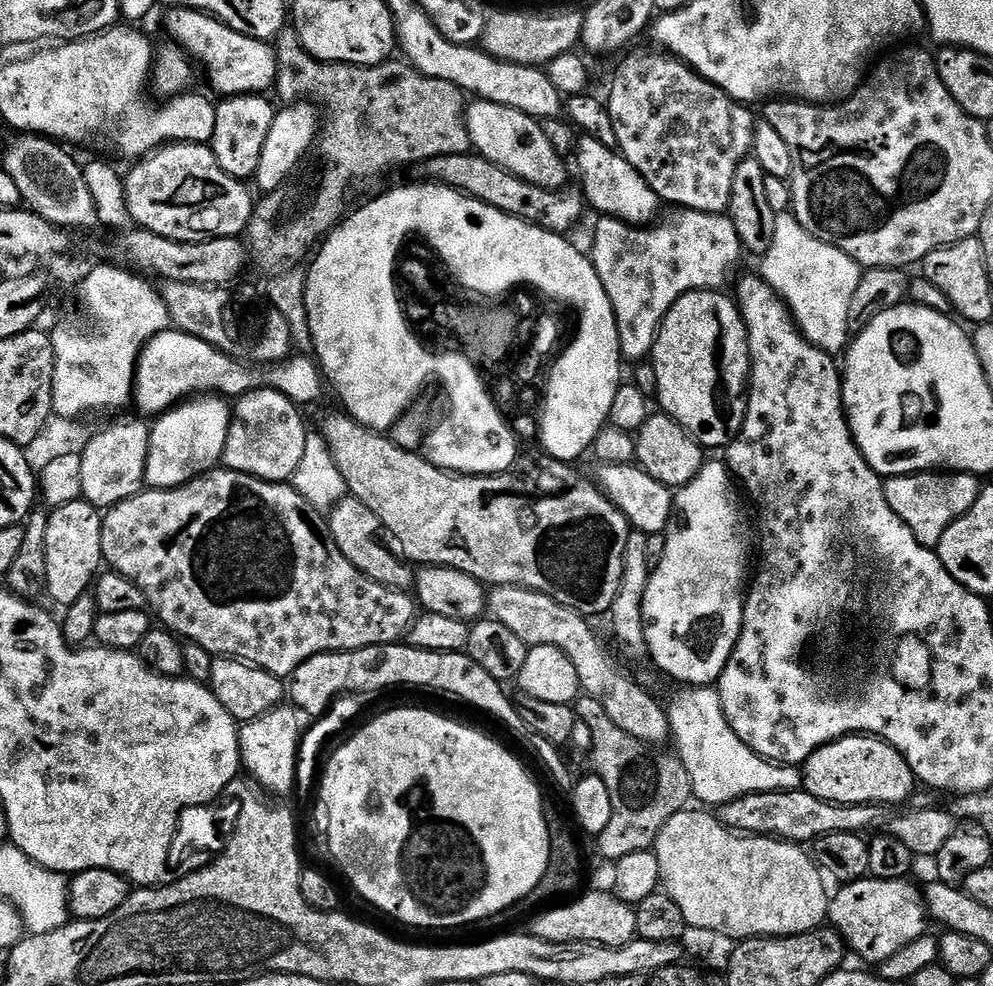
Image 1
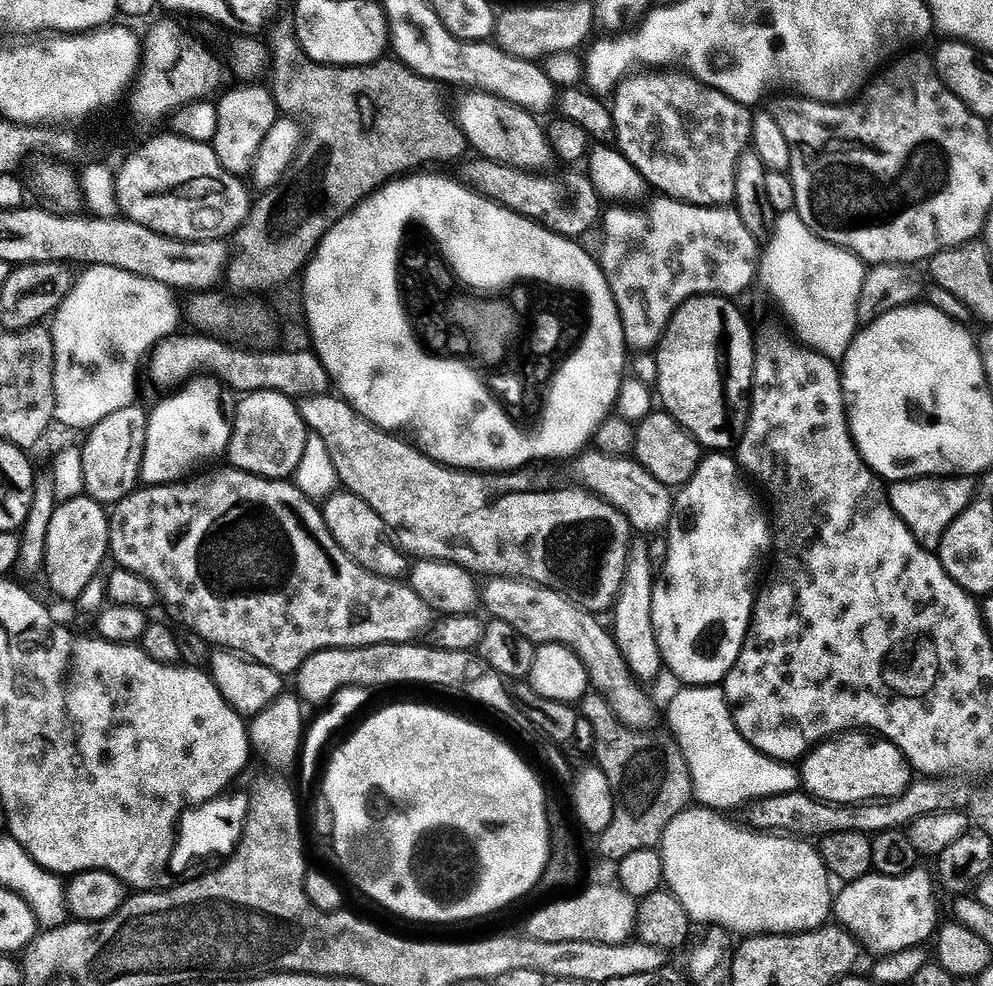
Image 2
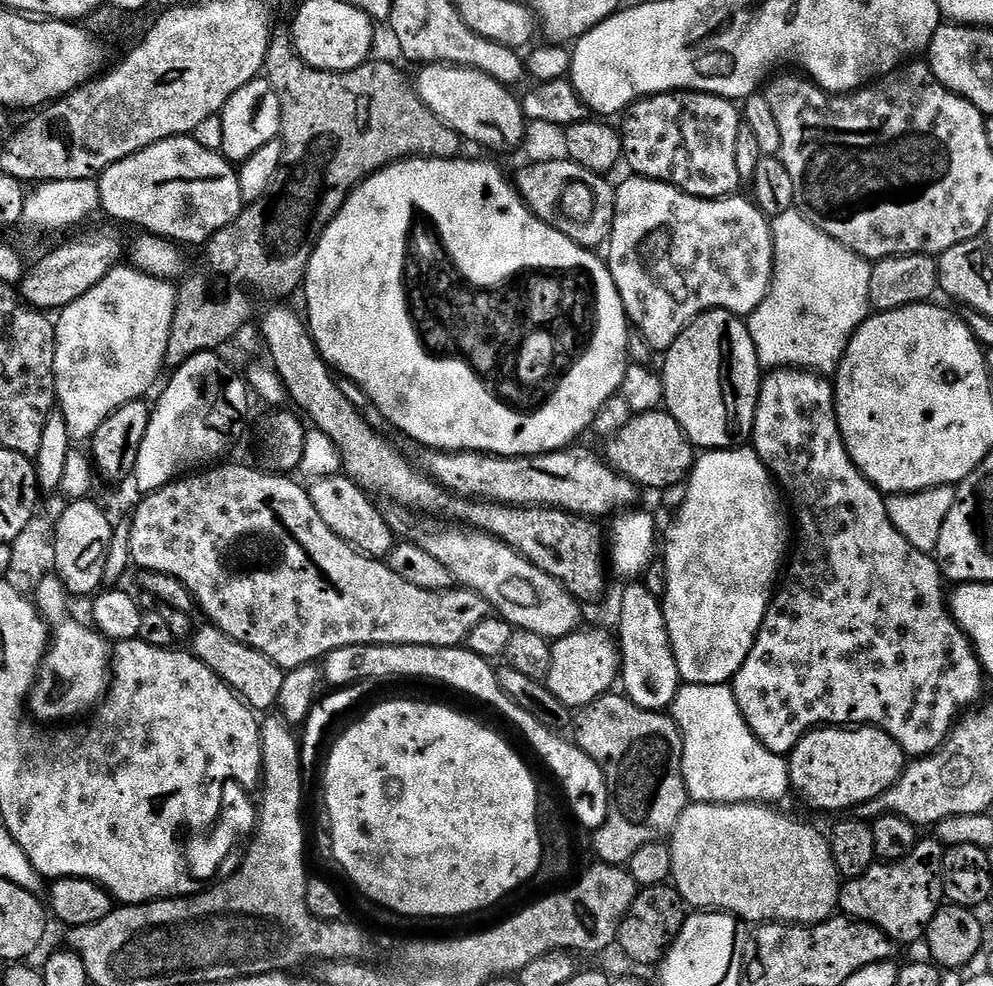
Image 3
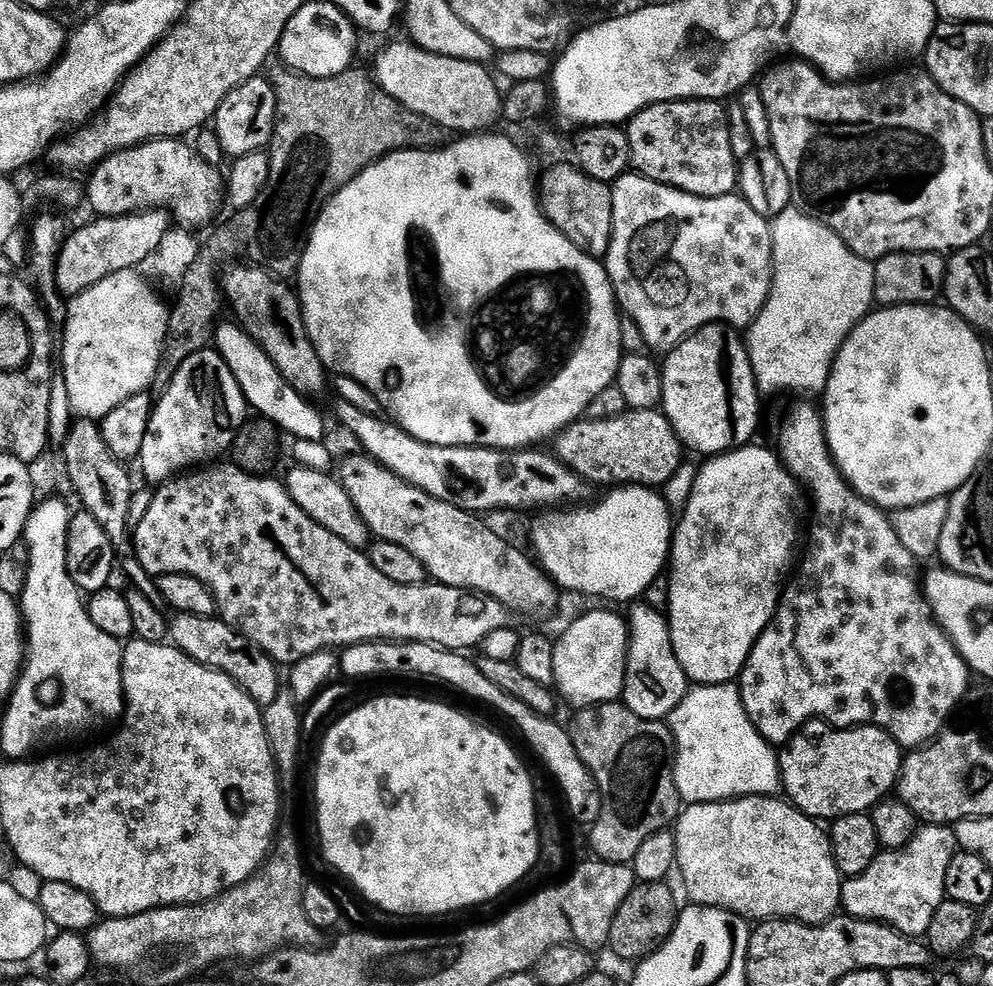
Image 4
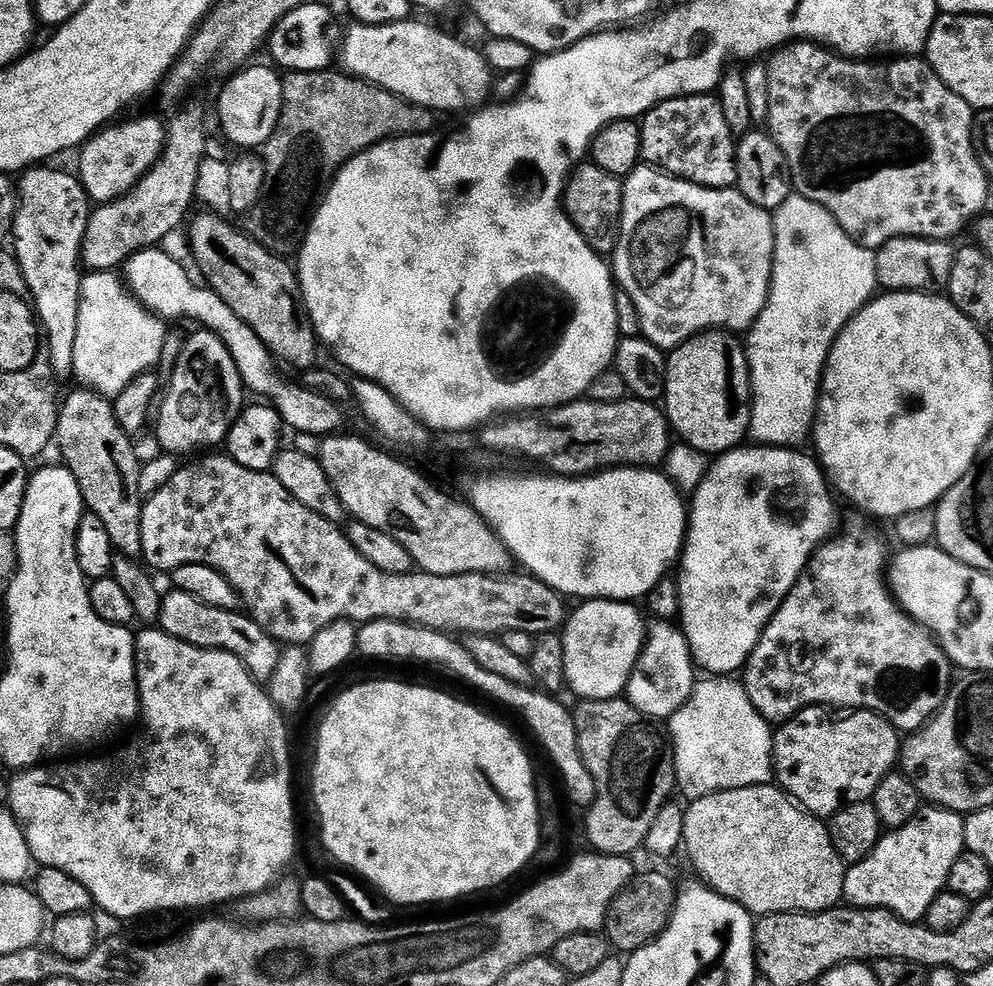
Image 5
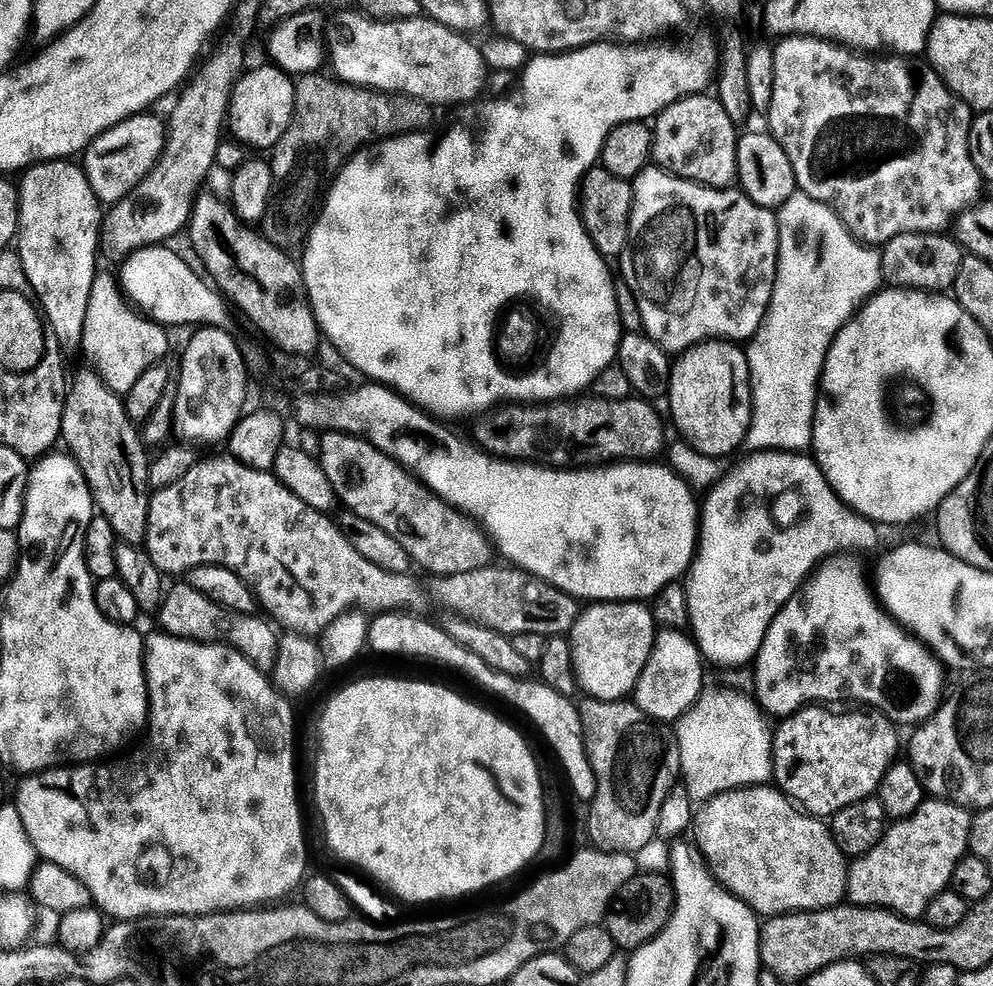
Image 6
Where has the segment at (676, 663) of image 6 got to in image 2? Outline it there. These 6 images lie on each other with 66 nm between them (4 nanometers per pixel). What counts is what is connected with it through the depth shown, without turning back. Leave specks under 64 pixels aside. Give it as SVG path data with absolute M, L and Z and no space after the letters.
M636 538L632 541L632 547L628 550L628 569L624 575L624 581L616 595L614 613L616 617L610 623L611 631L616 637L618 650L622 650L622 658L626 666L637 681L656 680L660 672L665 671L664 659L658 646L658 638L654 630L654 590L657 577L650 566L650 554L648 553L648 540Z

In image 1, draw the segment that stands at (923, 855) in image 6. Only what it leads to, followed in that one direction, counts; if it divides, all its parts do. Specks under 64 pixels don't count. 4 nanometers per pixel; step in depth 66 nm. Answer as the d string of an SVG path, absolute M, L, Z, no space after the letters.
M865 878L856 880L853 884L837 887L837 892L828 901L828 920L831 927L839 932L845 945L852 948L864 960L869 960L873 966L879 966L884 961L898 954L906 946L910 946L919 936L925 935L927 924L930 924L928 908L924 905L921 891L912 885L911 879L906 880L874 880Z

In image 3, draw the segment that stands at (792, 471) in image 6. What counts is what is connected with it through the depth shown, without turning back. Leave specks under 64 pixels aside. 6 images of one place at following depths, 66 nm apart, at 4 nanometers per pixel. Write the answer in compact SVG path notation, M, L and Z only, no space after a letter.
M741 446L738 448L725 448L723 450L708 450L704 456L695 461L694 467L687 477L684 490L684 501L680 508L675 509L672 525L668 528L668 537L663 537L662 552L664 557L662 563L666 570L666 590L662 597L664 606L664 617L666 618L666 630L670 634L670 642L674 650L674 658L678 662L680 679L687 684L725 684L731 681L736 675L736 671L746 662L750 650L756 641L756 635L760 632L760 627L764 621L764 615L772 602L774 589L778 584L776 571L780 568L780 555L788 548L788 524L784 521L784 512L780 509L780 496L774 477L758 458L758 454L752 451L751 447Z

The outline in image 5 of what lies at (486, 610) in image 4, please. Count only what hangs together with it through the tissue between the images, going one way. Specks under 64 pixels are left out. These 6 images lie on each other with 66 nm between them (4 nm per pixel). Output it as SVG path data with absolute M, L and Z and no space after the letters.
M208 454L204 461L201 464L188 464L186 463L183 466L180 466L177 472L174 474L173 478L170 479L170 482L166 483L166 486L162 486L157 493L154 493L152 496L147 497L143 501L141 510L140 510L140 529L142 530L142 560L145 565L149 569L155 570L154 568L161 568L164 571L164 574L170 574L175 568L181 568L182 566L186 566L187 564L205 564L206 566L210 566L214 570L218 570L221 572L229 582L234 586L234 590L241 598L243 607L246 609L247 615L251 616L253 620L255 620L258 626L262 626L264 631L269 632L275 640L277 640L281 645L284 646L308 646L311 645L311 642L314 637L322 631L323 628L330 626L331 624L335 624L338 620L347 620L349 622L367 622L369 620L403 620L410 624L419 624L421 628L433 628L435 632L442 632L445 634L460 634L456 632L464 632L463 634L475 634L477 636L486 636L489 634L503 634L506 631L512 630L520 630L520 631L528 631L533 634L539 634L542 632L554 632L557 631L565 623L566 620L566 611L564 612L564 604L566 604L565 597L561 596L560 593L554 591L549 584L543 584L540 580L533 578L531 575L524 574L524 577L521 580L514 580L514 576L510 574L501 574L498 576L488 576L484 572L475 572L474 574L454 574L453 576L435 576L434 574L426 573L421 570L413 571L411 574L406 576L395 576L394 574L386 574L382 570L378 570L373 566L371 562L365 556L363 556L360 551L357 550L355 543L349 540L347 535L343 531L339 532L337 525L333 523L331 520L325 520L323 516L319 516L316 512L312 512L309 508L306 507L302 502L298 502L295 498L290 495L290 493L286 490L286 486L282 486L282 482L278 479L275 474L271 471L267 472L255 472L254 470L247 469L246 466L242 466L239 462L232 460L232 457L228 454L222 454L222 456L212 456L216 454Z

